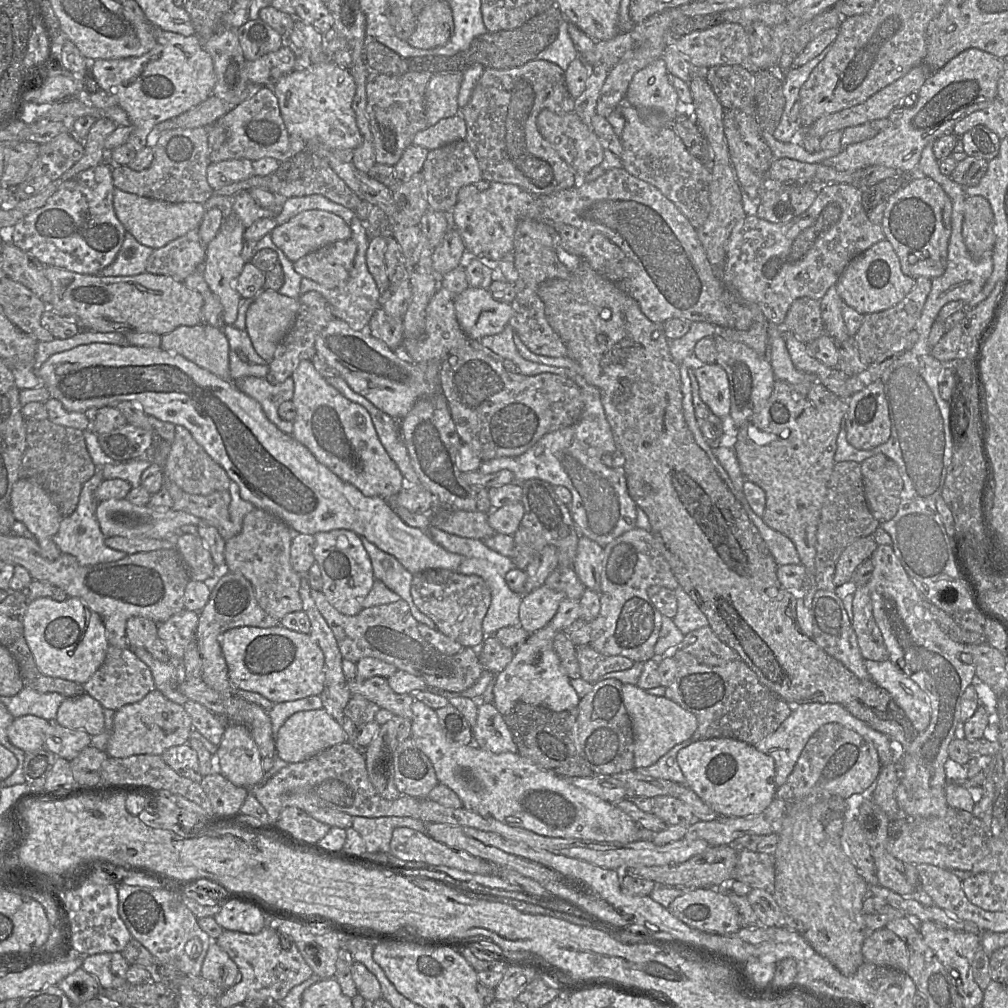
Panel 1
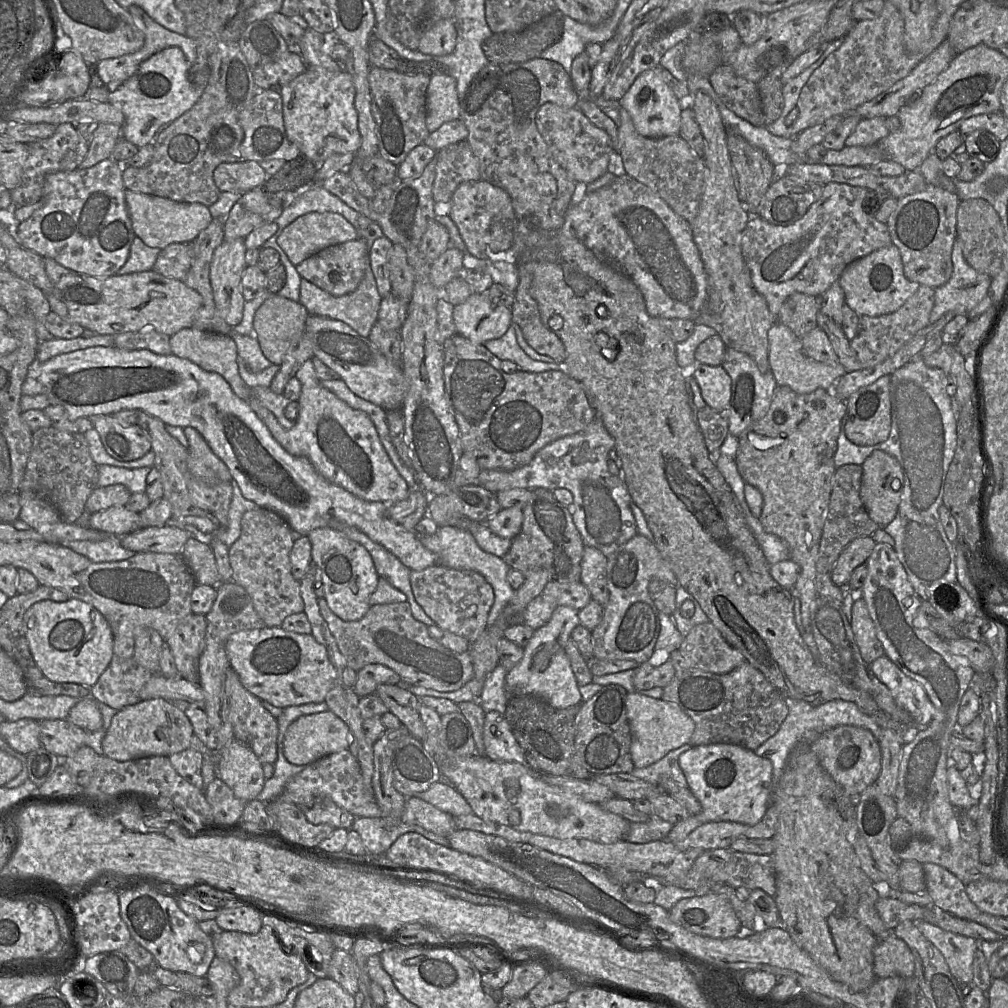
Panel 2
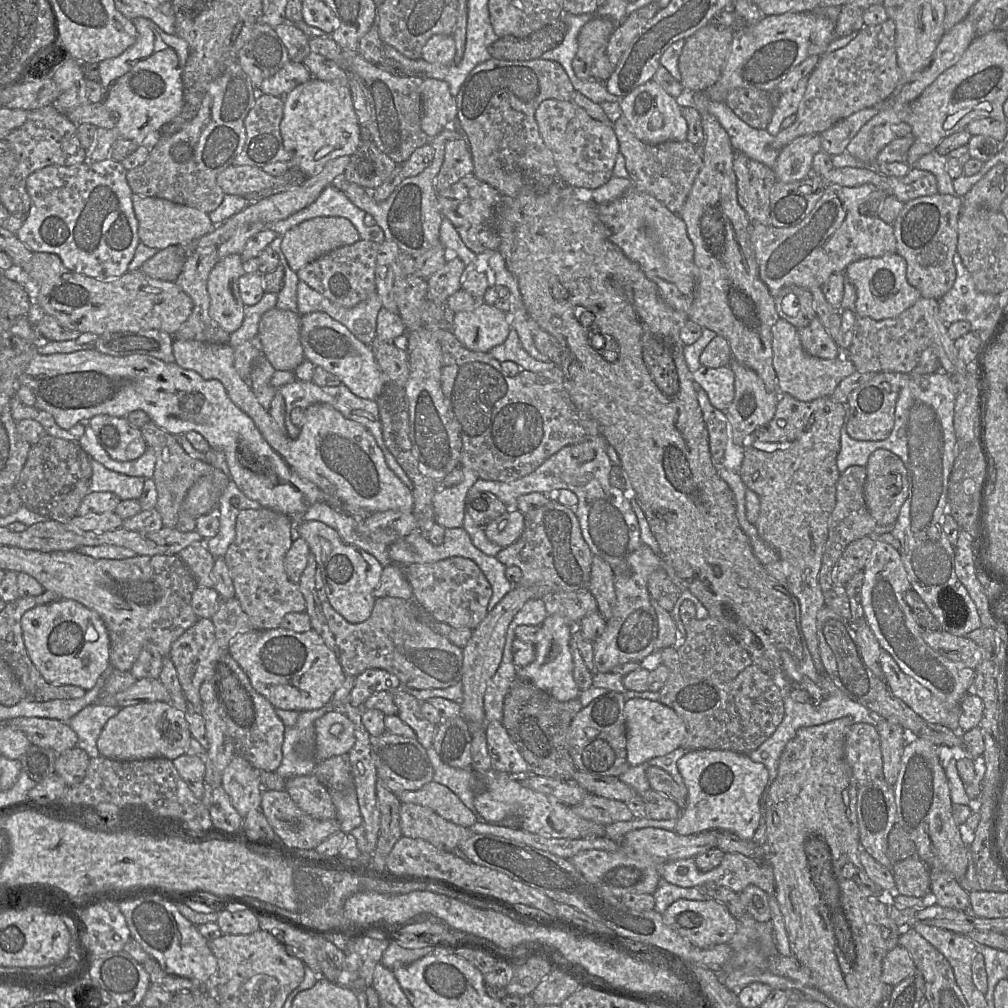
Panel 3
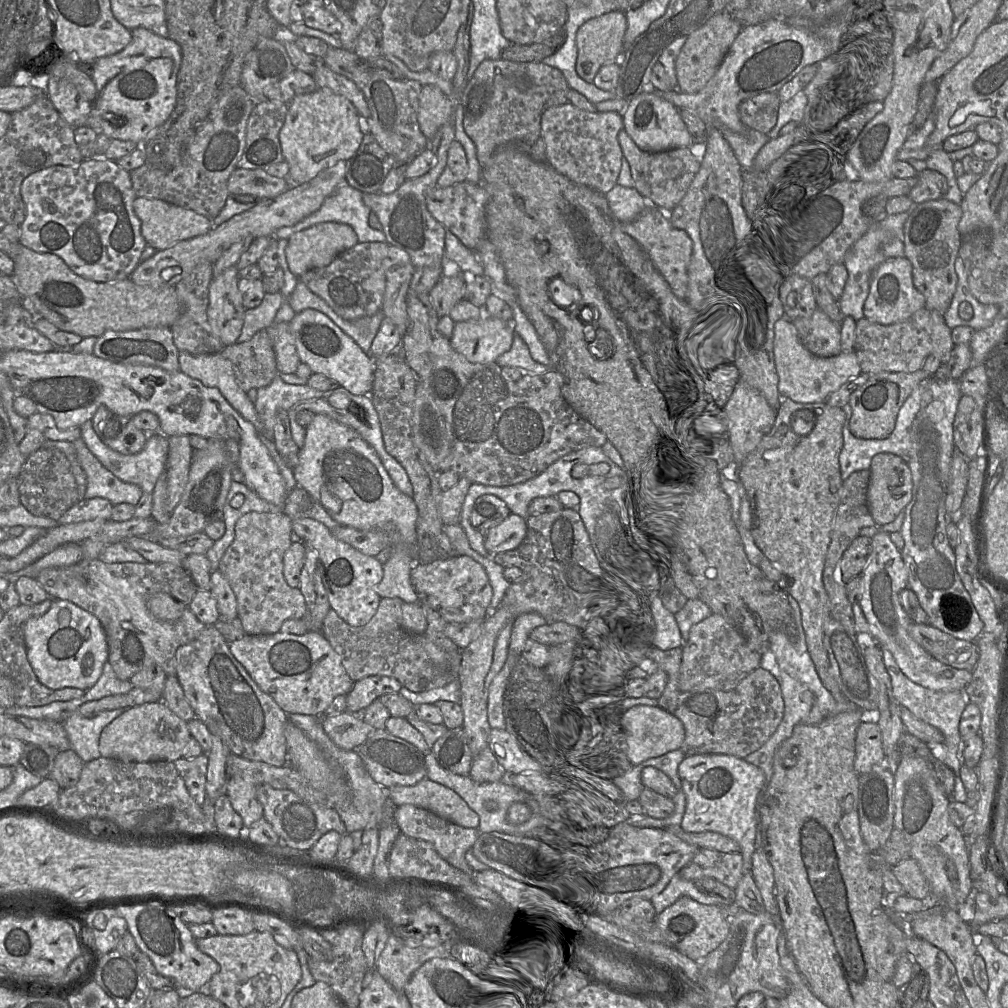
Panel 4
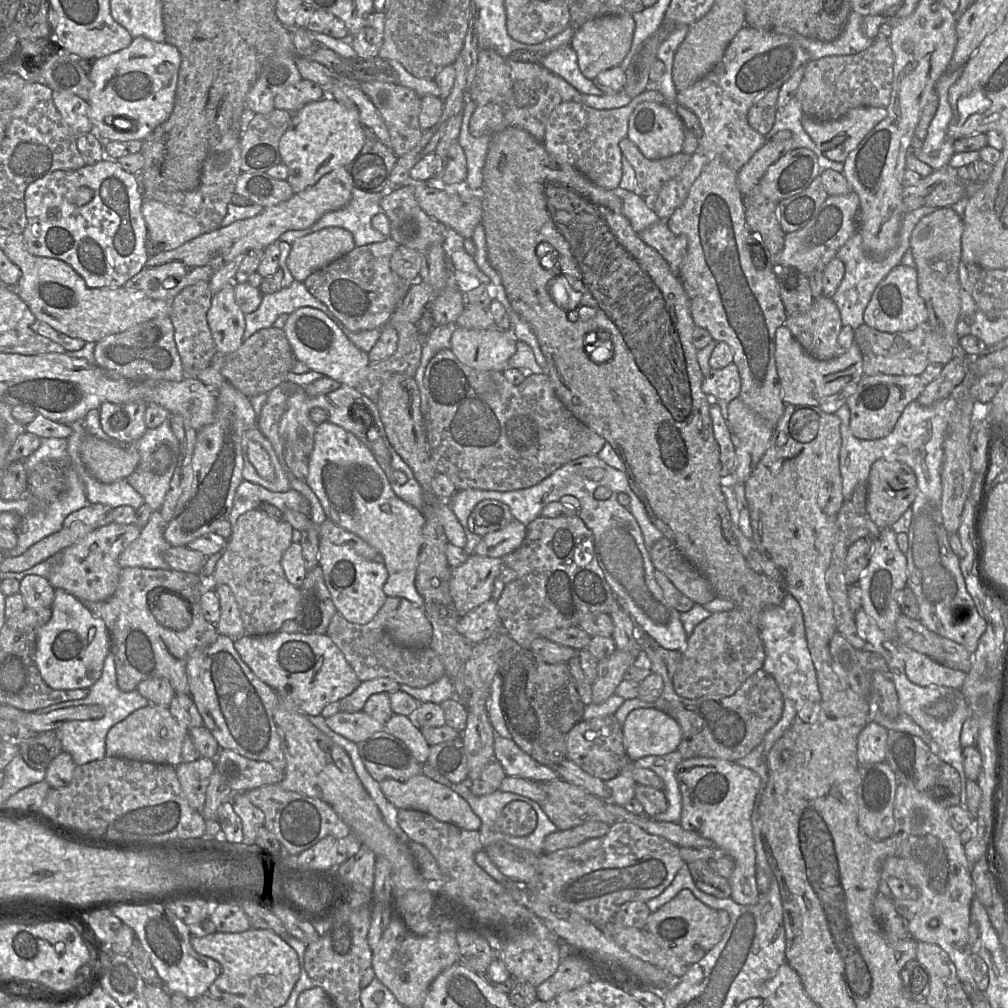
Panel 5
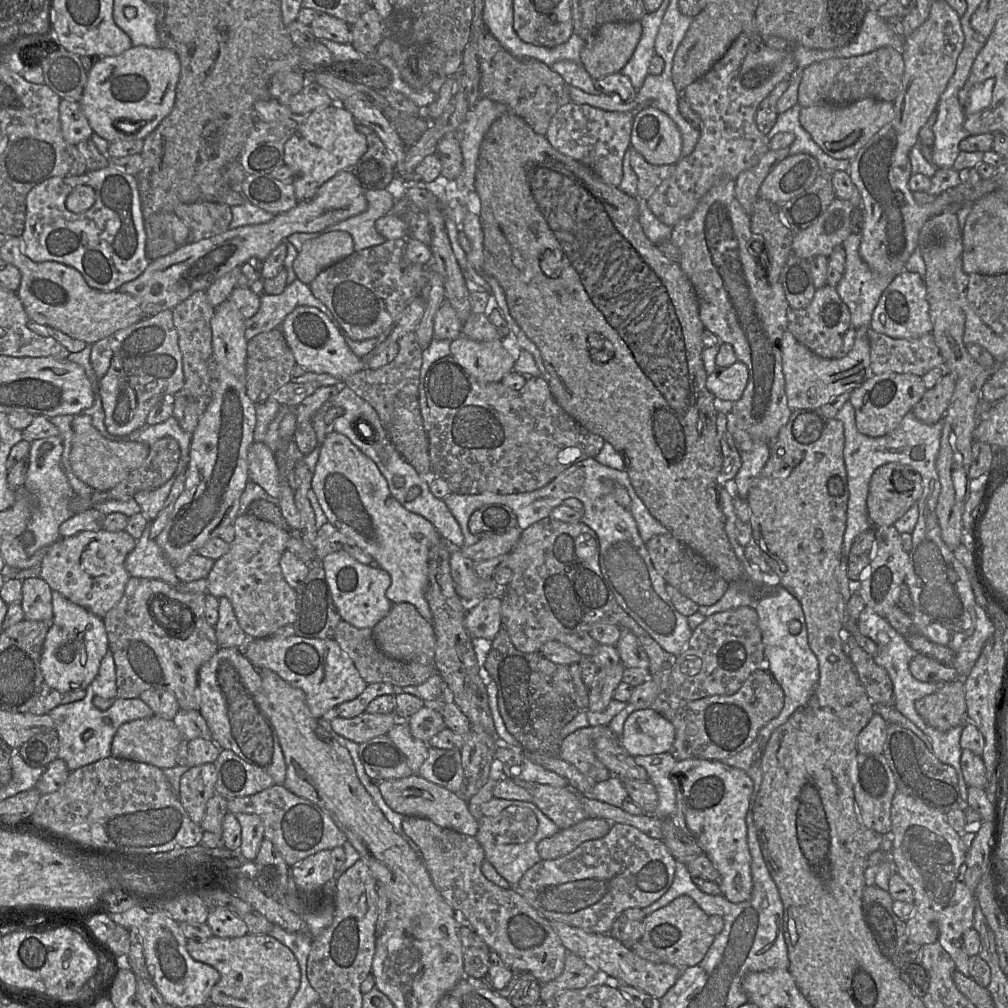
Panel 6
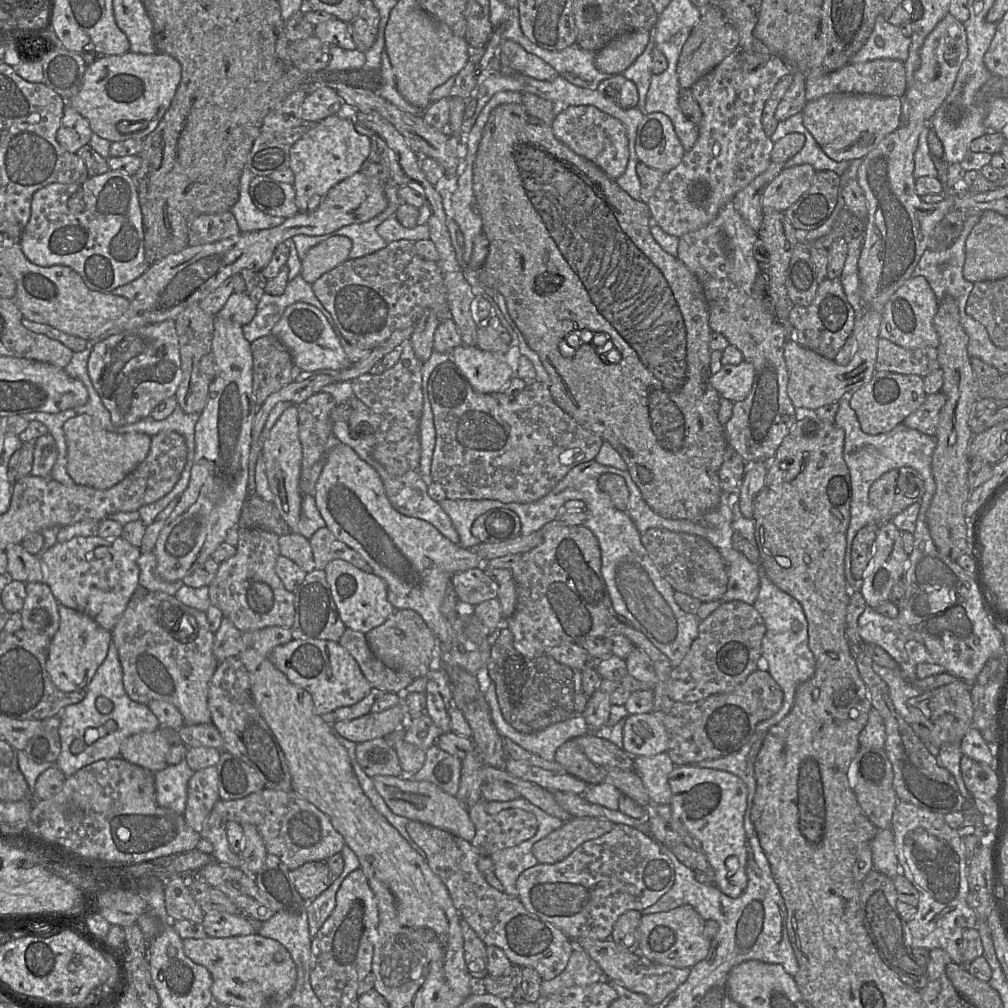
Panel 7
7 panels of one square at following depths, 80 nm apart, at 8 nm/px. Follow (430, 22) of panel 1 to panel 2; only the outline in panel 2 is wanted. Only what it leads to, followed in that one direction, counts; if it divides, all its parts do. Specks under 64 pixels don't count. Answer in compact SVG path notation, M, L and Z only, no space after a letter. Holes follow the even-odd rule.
M442 19L423 34L418 51L433 57L445 56L454 51L456 40L454 19Z

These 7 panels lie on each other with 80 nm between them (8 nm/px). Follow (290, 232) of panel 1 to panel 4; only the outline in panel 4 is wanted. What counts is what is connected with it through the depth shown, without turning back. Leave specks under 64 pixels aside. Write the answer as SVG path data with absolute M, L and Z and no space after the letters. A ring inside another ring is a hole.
M323 222L296 232L285 249L290 271L300 277L315 268L329 265L343 251L358 243L353 228L338 222Z

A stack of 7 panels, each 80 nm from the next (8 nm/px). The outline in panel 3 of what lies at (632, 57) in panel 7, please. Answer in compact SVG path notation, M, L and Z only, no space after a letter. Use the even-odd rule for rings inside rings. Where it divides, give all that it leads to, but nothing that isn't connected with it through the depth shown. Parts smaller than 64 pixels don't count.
M596 17L588 21L578 34L578 51L572 61L575 75L590 80L594 61L605 54L606 46L616 26L609 18Z

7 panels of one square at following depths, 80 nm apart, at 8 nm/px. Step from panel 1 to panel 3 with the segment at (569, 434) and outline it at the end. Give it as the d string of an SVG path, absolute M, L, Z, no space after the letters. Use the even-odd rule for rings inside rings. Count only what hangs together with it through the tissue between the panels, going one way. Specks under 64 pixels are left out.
M600 434L585 442L563 447L532 473L518 480L499 482L479 478L468 493L490 492L508 508L515 508L517 499L525 494L538 492L554 496L558 490L571 490L578 498L574 512L585 542L593 556L604 559L613 570L614 567L625 562L628 556L642 545L642 541L639 523L628 496L628 493L631 493L629 487L627 490L622 490L610 483L610 471L613 463L607 454L608 445L605 437ZM587 450L593 450L593 459L579 465L577 457Z

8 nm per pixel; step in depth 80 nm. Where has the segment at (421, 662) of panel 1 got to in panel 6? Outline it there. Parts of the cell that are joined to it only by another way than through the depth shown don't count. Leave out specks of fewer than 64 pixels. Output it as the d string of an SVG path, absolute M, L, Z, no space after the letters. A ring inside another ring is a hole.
M341 620L333 635L333 639L339 644L341 650L353 661L361 678L367 683L388 683L396 688L410 685L420 685L428 678L437 674L434 664L420 664L415 662L403 662L387 657L376 645L372 629L355 628L344 620Z

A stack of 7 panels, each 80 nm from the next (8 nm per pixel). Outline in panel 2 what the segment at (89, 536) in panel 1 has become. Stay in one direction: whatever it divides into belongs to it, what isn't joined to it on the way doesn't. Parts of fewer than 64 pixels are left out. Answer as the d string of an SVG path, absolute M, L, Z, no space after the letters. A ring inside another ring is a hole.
M108 536L100 541L69 541L62 543L78 554L93 562L114 562L126 560L136 553L126 549L119 543L120 537Z

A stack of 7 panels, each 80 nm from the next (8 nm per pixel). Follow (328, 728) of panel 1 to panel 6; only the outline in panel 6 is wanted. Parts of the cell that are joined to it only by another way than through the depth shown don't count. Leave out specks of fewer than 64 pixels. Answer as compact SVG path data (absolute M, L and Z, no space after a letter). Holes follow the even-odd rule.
M364 712L354 718L338 716L331 720L330 724L332 729L340 736L361 744L372 738L387 735L397 720L398 717L395 713L370 714Z

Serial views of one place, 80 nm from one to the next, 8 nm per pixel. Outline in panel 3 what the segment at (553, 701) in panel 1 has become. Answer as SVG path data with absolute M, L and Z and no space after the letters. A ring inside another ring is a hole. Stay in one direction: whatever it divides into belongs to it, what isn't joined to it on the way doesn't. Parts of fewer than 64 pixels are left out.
M548 615L540 625L538 640L535 646L535 659L529 665L517 669L519 679L526 679L538 689L550 694L560 702L579 697L580 690L573 676L571 653L572 633L575 626L559 615Z

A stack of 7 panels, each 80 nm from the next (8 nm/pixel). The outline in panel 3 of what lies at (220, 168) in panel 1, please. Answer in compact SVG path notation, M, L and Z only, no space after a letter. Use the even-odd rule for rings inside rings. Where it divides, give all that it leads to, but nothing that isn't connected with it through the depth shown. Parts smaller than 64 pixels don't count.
M231 165L217 176L217 183L225 194L245 195L271 188L276 177L257 166Z

